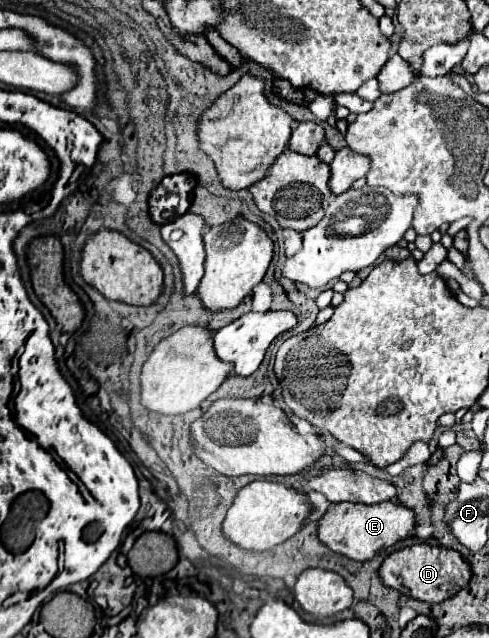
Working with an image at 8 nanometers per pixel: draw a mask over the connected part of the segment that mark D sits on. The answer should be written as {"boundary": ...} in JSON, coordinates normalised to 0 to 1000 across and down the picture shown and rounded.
{"boundary":[[[847,853],[793,868],[773,900],[785,918],[875,947],[892,947],[928,934],[941,922],[957,918],[957,909],[965,903],[957,881],[949,881],[949,875],[937,865],[879,853]]]}

